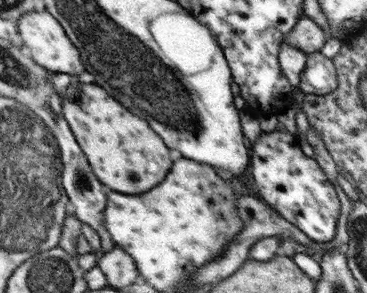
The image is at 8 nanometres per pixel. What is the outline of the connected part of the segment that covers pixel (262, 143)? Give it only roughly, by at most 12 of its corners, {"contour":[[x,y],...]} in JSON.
{"contour":[[278,128],[251,144],[261,200],[330,242],[340,204],[317,161]]}

